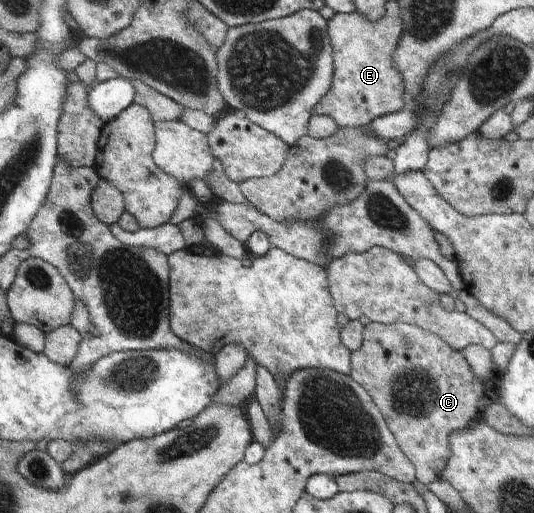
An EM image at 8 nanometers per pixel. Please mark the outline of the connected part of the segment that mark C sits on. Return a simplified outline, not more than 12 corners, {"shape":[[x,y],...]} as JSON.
{"shape":[[370,322],[351,373],[416,482],[440,478],[483,383],[418,326]]}

